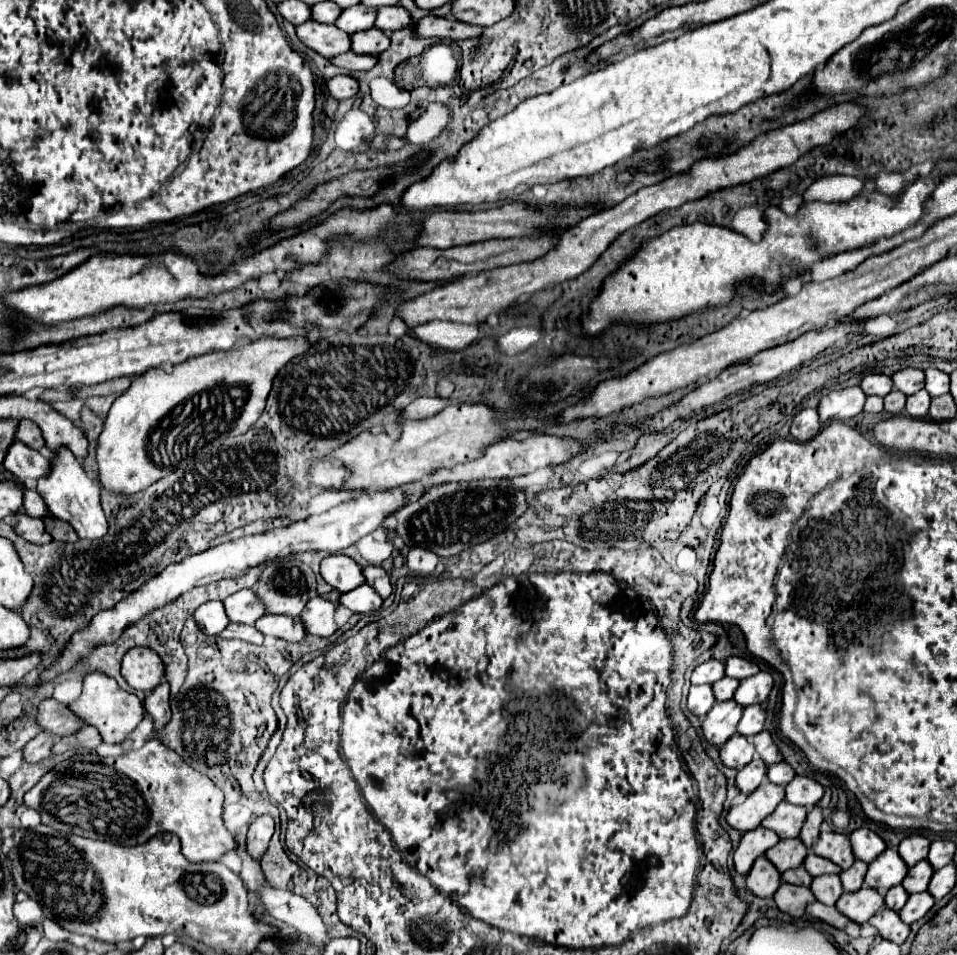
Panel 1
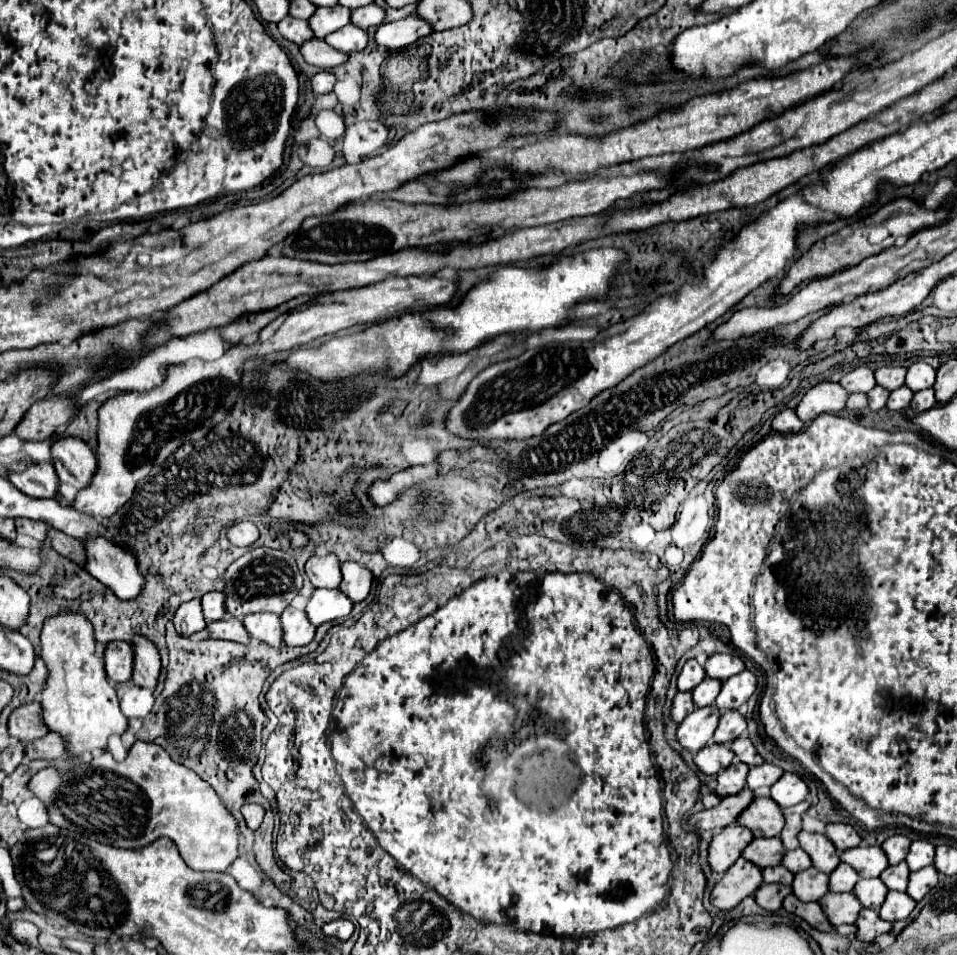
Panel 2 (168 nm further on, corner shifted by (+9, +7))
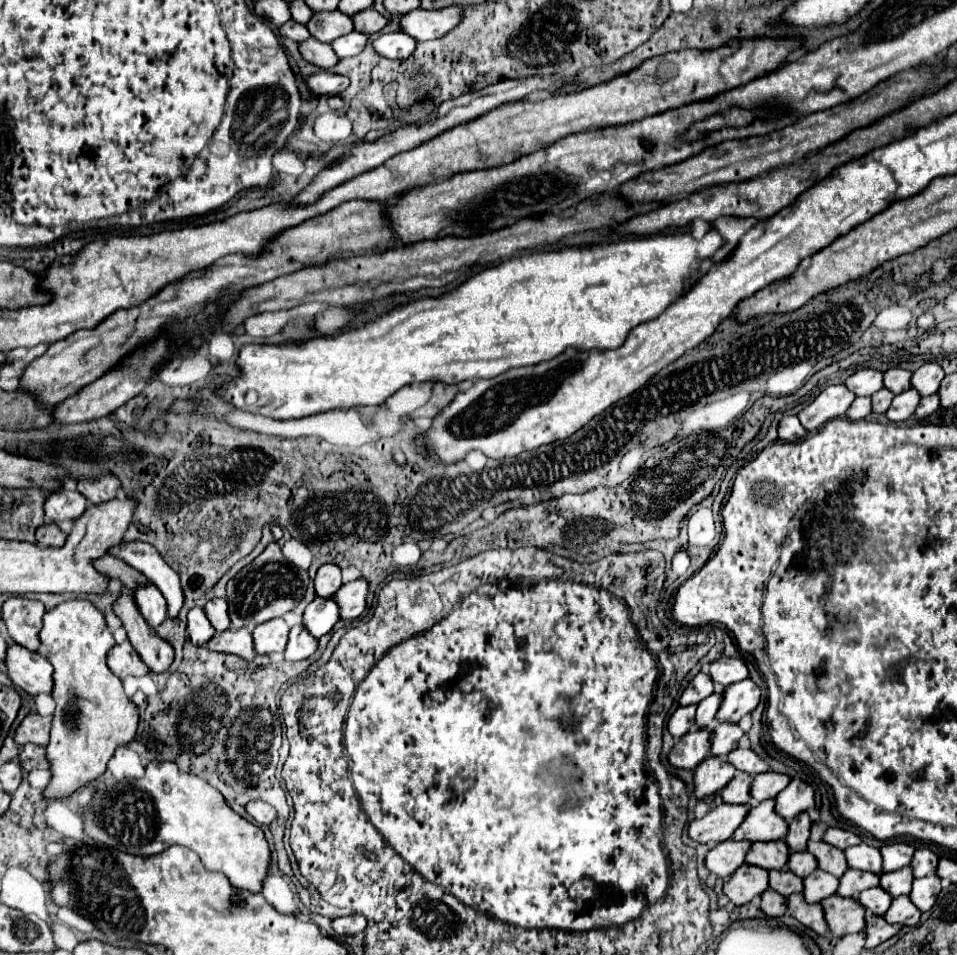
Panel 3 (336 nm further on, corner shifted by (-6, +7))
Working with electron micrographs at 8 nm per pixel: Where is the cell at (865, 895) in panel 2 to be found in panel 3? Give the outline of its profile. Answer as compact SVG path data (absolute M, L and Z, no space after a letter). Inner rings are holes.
M880 886L868 888L868 890L864 890L860 894L860 904L864 904L866 910L872 912L872 914L880 914L880 916L886 914L890 902L892 902L892 896L884 888L880 888Z

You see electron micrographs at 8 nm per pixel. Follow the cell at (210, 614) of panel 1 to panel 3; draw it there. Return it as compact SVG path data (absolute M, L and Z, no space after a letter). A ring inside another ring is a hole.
M196 606L188 612L188 636L190 636L192 644L196 644L196 646L206 644L214 636L214 632L216 630L212 630L212 624L208 622L204 608Z

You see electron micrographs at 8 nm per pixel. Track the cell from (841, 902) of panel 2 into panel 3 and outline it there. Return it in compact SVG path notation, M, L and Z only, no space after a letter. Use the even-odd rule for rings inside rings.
M834 894L834 896L824 898L820 904L824 908L824 914L830 926L830 934L834 938L864 930L866 910L864 906L860 906L860 902L856 902L856 898L842 898Z

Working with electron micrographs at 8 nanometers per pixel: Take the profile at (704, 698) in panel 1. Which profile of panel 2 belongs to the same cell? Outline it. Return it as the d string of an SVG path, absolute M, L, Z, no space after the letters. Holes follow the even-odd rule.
M679 692L679 694L673 698L673 704L671 704L671 720L677 722L677 724L681 724L683 718L685 718L687 714L691 714L693 710L695 710L695 708L693 708L691 694L689 694L689 692L685 692L685 694Z

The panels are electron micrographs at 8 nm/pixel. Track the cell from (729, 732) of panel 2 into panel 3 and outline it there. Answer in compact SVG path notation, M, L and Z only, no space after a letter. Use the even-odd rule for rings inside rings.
M728 722L712 724L712 754L726 756L734 748L738 748L740 738L744 736L744 730L740 726L728 726Z

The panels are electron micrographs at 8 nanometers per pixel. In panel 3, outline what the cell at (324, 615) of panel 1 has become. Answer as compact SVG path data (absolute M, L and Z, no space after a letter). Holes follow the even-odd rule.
M296 624L292 626L290 630L290 640L288 640L288 646L286 646L286 660L304 660L308 656L312 656L318 648L318 638L312 638L308 634L308 630L304 630L304 624Z

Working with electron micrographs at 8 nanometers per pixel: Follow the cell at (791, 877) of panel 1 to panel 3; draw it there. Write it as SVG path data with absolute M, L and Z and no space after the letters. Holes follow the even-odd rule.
M786 868L784 870L770 870L770 888L780 892L782 896L790 896L794 892L802 892L804 880Z

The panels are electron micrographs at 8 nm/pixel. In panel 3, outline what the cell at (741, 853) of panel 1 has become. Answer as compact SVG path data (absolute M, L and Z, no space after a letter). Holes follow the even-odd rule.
M734 838L716 844L706 856L706 868L720 878L728 878L736 868L744 864L748 848L752 848L752 842L736 842Z

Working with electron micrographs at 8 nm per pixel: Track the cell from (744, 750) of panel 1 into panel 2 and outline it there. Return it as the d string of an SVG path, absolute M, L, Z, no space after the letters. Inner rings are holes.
M717 744L705 746L703 750L699 750L693 756L695 766L707 776L715 776L721 770L725 770L731 764L731 760L733 760L733 754L729 754L729 748L727 746L717 746Z

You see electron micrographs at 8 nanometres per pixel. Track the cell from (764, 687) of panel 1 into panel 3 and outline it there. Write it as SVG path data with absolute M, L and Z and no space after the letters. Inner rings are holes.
M746 678L744 682L736 682L732 686L726 686L724 690L724 702L716 714L720 722L740 722L744 714L750 714L760 702L760 688L752 682L752 678Z

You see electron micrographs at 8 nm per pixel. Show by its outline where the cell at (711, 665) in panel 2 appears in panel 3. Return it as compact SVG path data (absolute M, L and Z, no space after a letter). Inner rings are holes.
M718 658L710 666L710 676L716 686L720 684L726 688L734 682L748 678L748 668L742 658Z

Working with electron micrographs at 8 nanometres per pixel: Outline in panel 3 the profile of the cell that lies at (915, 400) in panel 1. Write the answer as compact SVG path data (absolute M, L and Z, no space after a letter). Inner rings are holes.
M910 388L910 390L906 390L906 392L902 392L902 394L898 394L898 396L894 398L894 402L892 402L892 406L888 408L886 416L888 416L892 422L906 420L906 418L910 418L910 416L914 414L918 402L920 402L920 394L916 394L916 390Z

